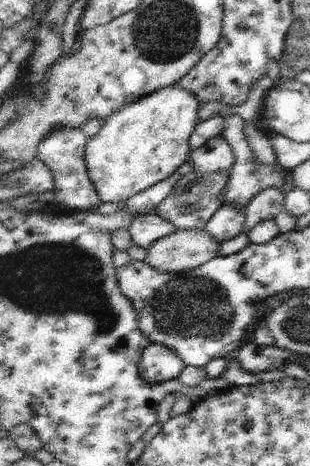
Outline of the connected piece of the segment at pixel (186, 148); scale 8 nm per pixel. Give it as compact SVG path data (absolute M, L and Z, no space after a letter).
M170 86L164 90L158 90L156 94L150 94L142 98L140 102L134 102L120 110L105 121L102 132L90 139L86 153L87 165L96 188L103 202L115 202L122 204L132 200L145 190L160 184L176 174L182 166L191 161L192 156L192 134L196 132L199 125L200 110L202 104L200 99L188 88L183 86Z

